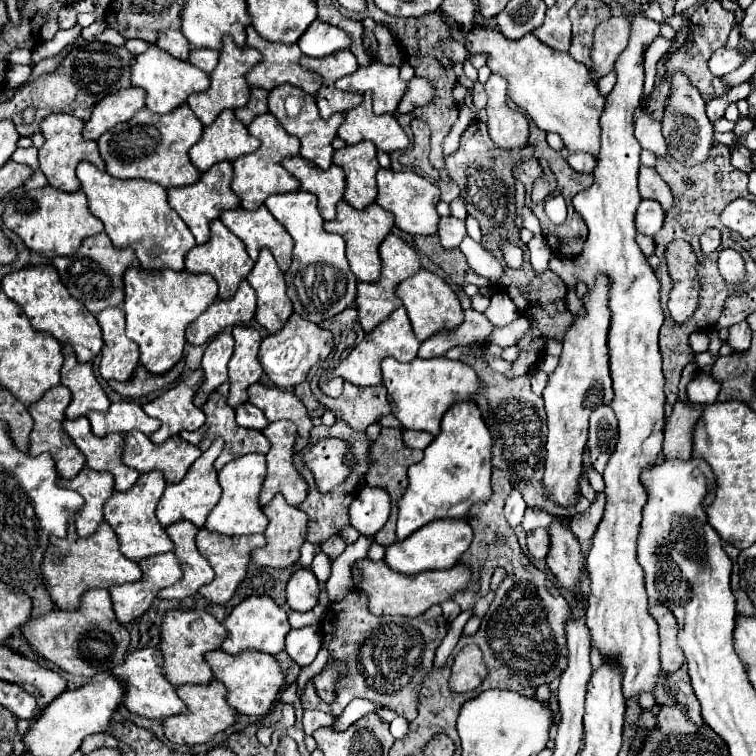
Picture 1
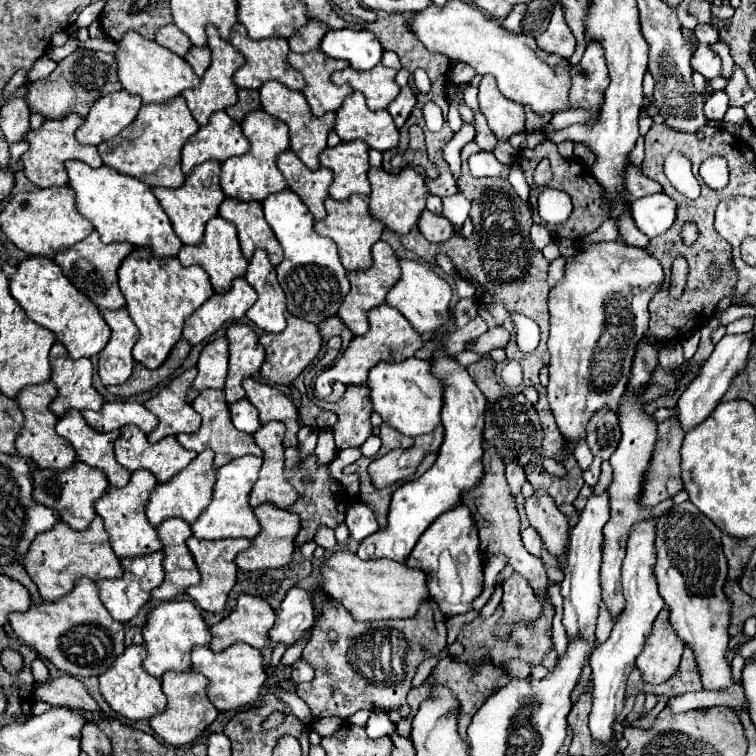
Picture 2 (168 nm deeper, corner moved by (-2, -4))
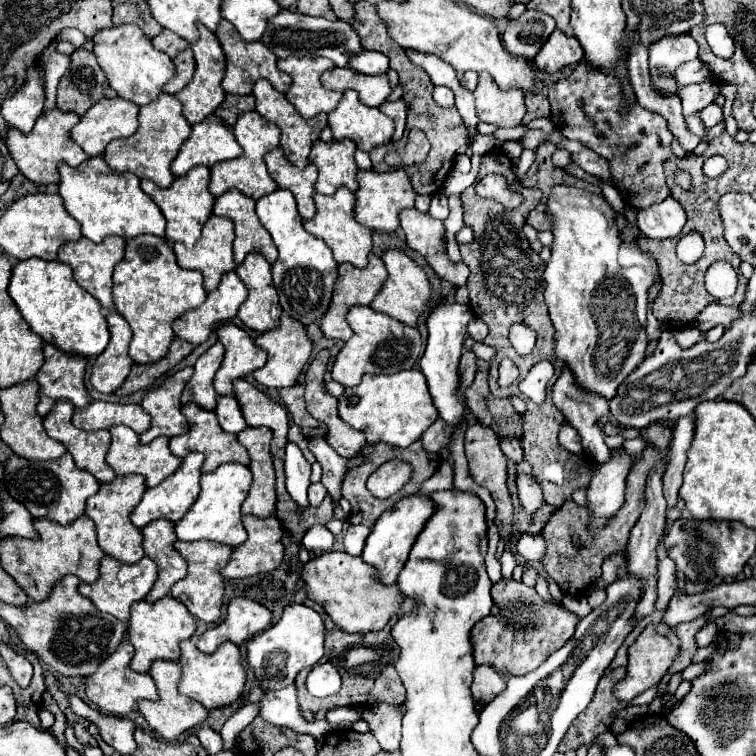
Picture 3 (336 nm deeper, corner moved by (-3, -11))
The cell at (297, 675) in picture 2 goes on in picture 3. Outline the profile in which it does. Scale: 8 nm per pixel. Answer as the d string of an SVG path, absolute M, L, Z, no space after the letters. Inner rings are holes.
M288 684L284 690L272 690L266 692L264 698L260 700L260 714L264 716L264 720L276 724L276 726L286 726L292 728L296 732L306 732L306 734L314 734L316 738L324 738L332 728L326 722L316 724L308 724L300 712L298 706L298 696L296 696L296 684Z

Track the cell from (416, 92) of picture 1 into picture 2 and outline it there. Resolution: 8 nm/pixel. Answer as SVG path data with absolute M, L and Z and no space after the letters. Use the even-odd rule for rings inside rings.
M407 85L407 87L403 87L403 89L399 91L399 95L389 103L387 111L391 113L395 125L397 125L397 127L403 127L403 123L405 123L407 117L409 117L409 113L413 111L413 107L415 107L415 93L413 93L413 89Z

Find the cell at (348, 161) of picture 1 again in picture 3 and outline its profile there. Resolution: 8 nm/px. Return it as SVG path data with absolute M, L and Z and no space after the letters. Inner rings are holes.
M318 140L314 144L314 150L310 152L310 162L318 168L318 182L316 190L320 194L334 194L338 188L346 186L352 192L356 192L360 186L356 182L358 166L354 162L356 144L352 140L342 142L322 142Z

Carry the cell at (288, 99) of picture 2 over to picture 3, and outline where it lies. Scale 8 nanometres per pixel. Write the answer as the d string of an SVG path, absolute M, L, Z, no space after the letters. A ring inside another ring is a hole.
M258 80L258 82L254 84L254 92L252 92L252 94L254 94L254 98L256 98L256 110L258 110L258 114L264 116L266 120L274 122L276 126L280 126L280 130L282 130L280 148L284 150L286 158L288 158L294 166L306 168L306 166L310 164L308 154L310 154L314 142L320 140L320 132L328 126L328 114L322 112L322 114L314 116L312 120L304 120L304 118L298 114L298 110L288 102L286 94L278 92L268 80Z

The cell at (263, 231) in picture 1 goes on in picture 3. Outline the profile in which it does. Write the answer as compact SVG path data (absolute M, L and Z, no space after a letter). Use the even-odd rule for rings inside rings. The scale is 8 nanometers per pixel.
M228 190L220 198L216 198L214 214L230 218L234 222L236 240L234 240L234 262L242 264L246 254L258 252L262 254L270 264L278 260L278 252L274 248L274 242L270 240L270 234L258 224L256 216L256 202L238 190Z

